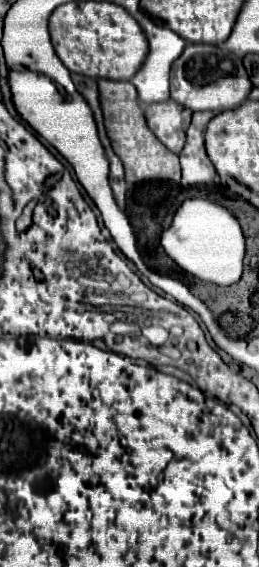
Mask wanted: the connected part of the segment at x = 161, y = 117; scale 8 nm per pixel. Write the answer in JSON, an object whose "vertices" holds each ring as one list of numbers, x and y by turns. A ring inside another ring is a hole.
{"vertices":[[172,99,162,103,144,105,144,117,150,131,172,151,180,153,186,143,186,131,190,127,192,111,174,103]]}

